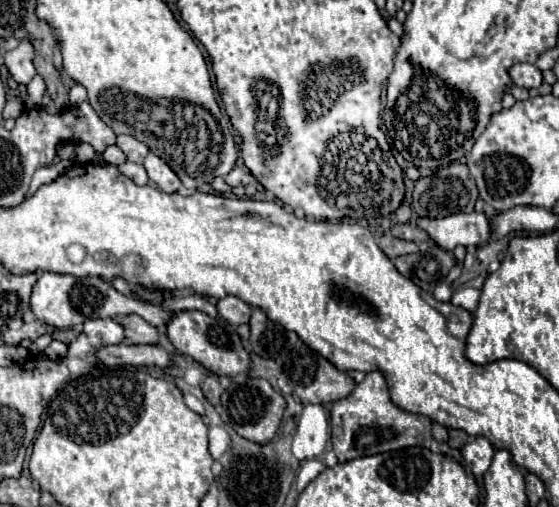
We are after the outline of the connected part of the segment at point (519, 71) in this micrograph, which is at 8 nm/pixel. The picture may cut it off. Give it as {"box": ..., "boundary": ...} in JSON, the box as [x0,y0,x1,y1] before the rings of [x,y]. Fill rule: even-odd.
{"box":[509,64,543,88],"boundary":[[[513,64],[509,68],[509,76],[513,80],[515,86],[521,86],[521,88],[539,88],[541,82],[543,82],[543,76],[541,76],[541,70],[535,68],[533,64]]]}

